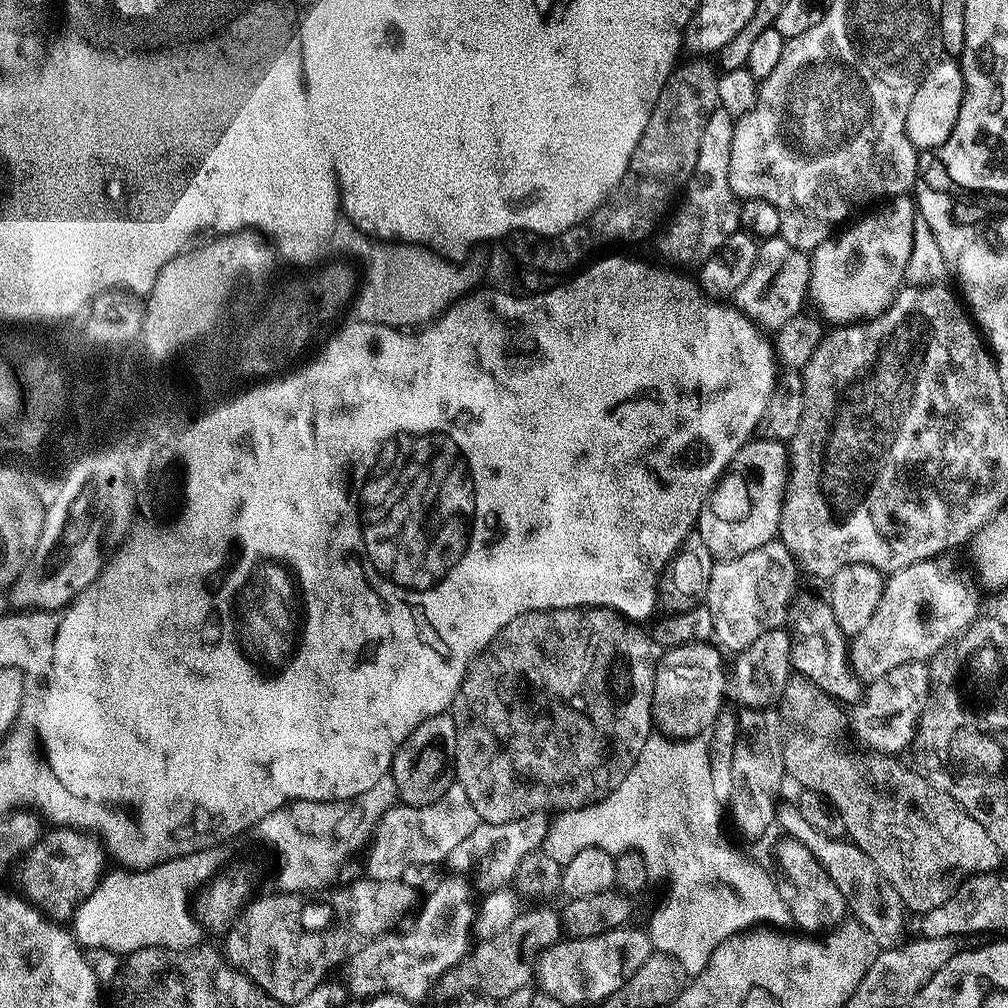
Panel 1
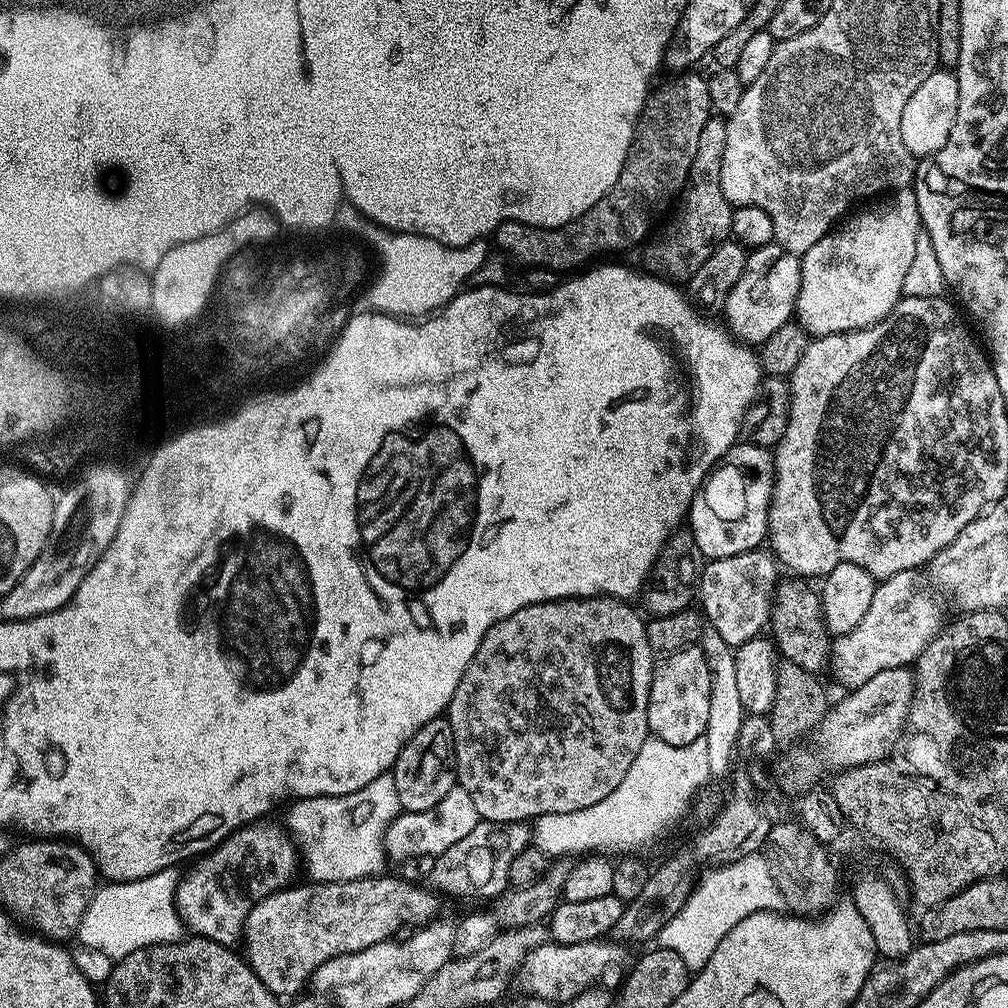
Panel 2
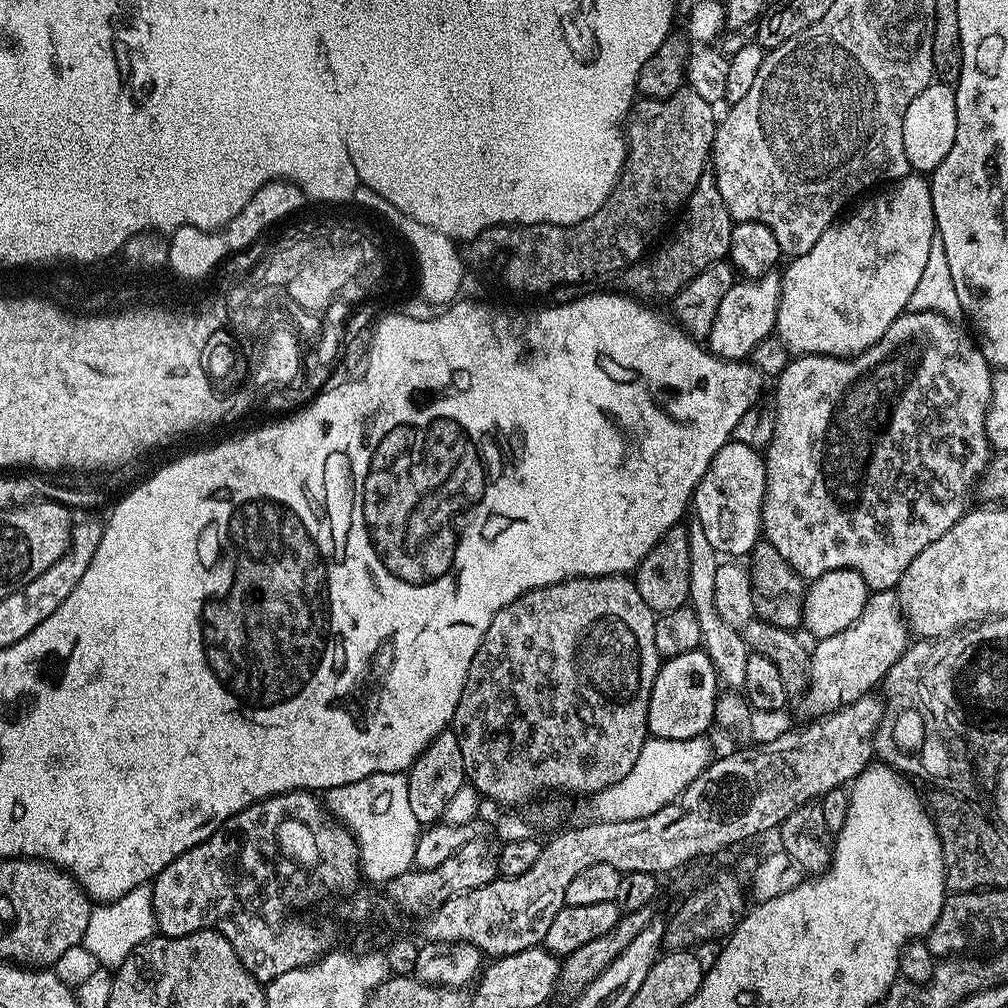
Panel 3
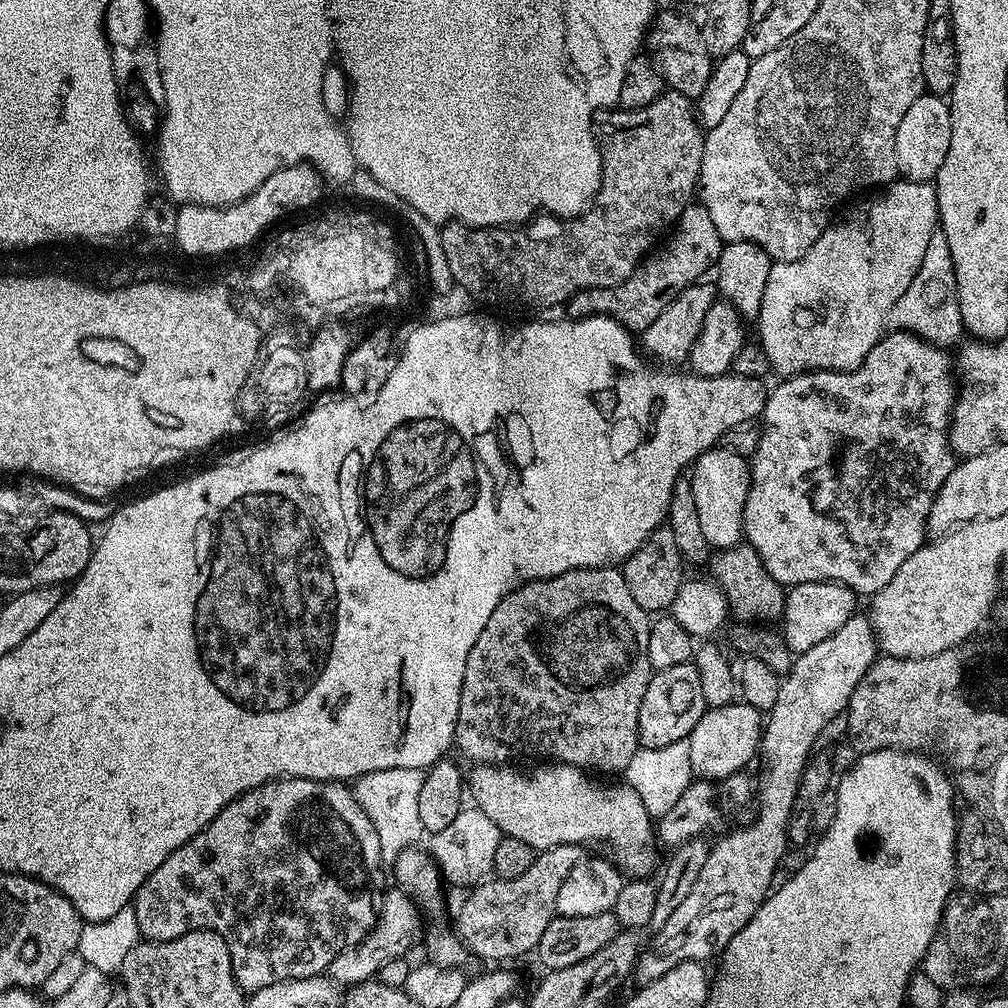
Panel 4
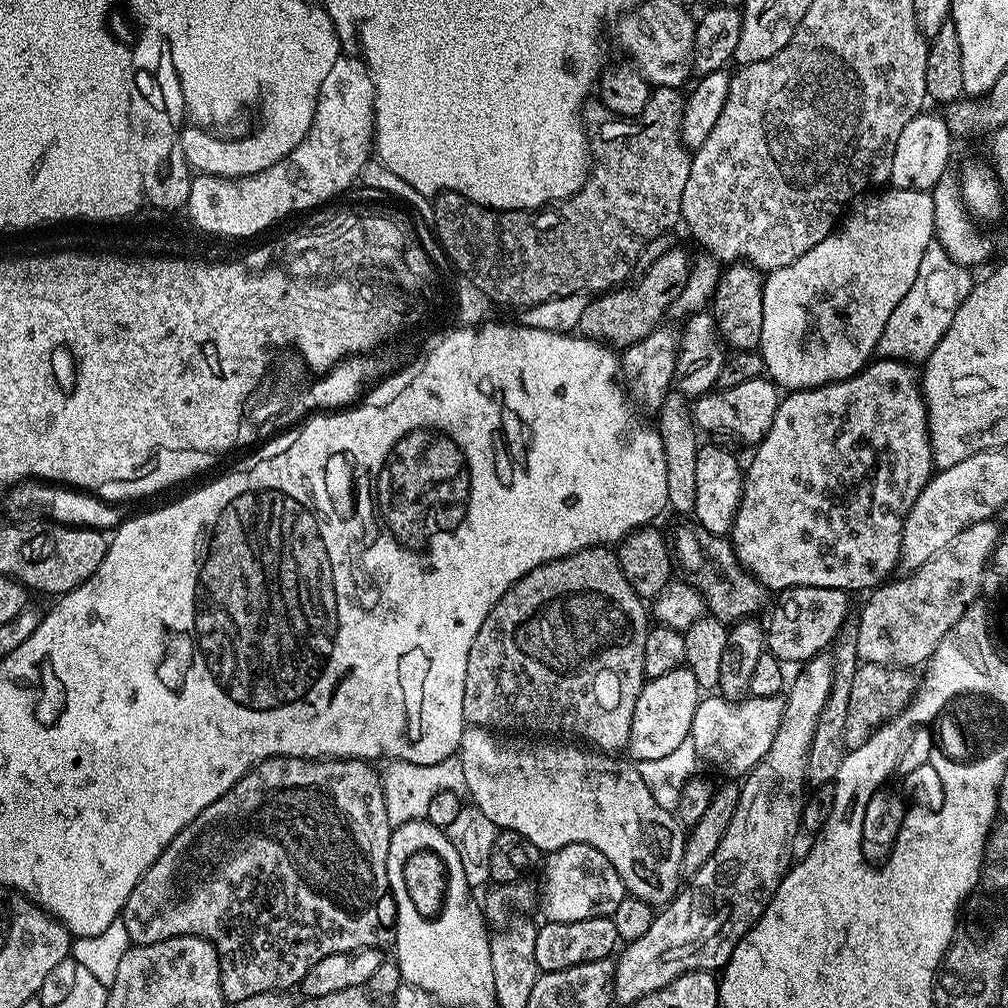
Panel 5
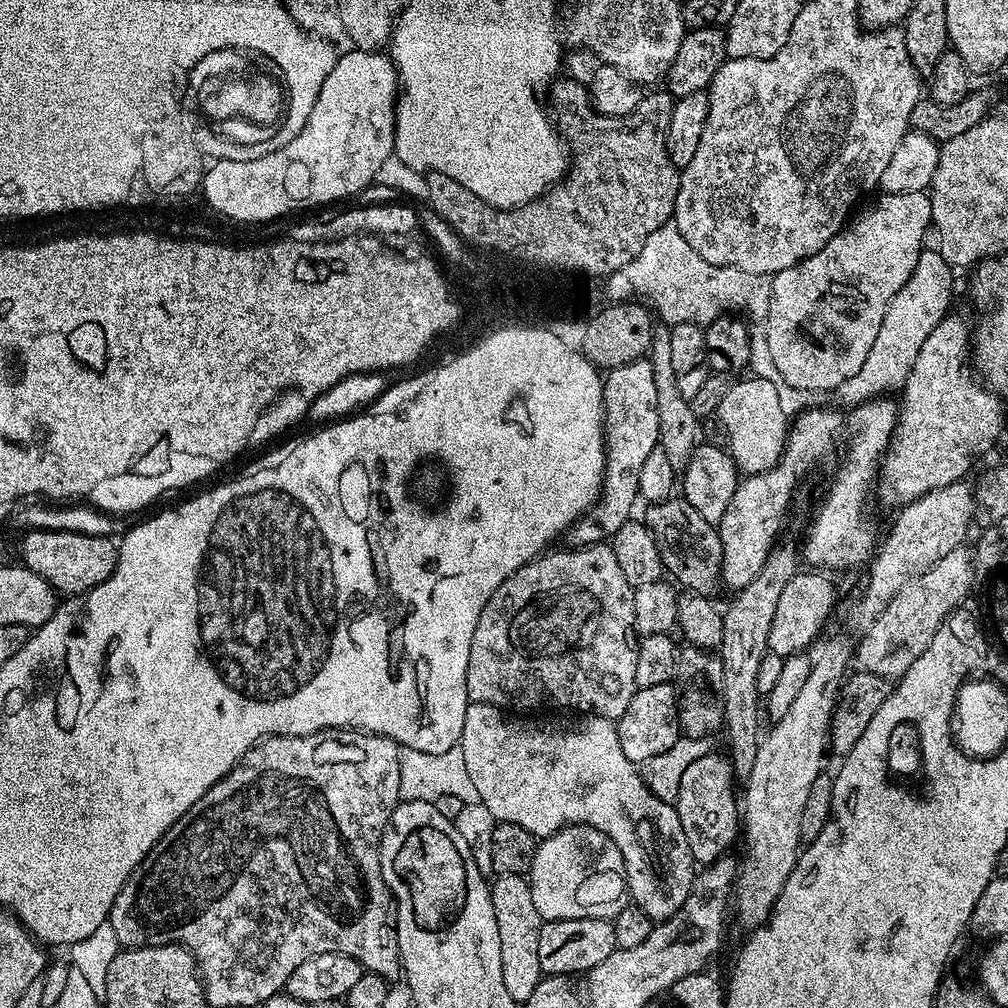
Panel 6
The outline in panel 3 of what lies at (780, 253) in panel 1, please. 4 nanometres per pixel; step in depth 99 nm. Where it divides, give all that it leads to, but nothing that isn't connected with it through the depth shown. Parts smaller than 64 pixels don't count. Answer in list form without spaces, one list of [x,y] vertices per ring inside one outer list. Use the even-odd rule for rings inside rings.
[[[769,270],[759,278],[744,278],[733,283],[726,294],[722,294],[722,302],[718,302],[718,314],[714,314],[714,326],[710,326],[710,334],[706,347],[714,356],[722,360],[739,360],[751,357],[754,346],[762,342],[762,338],[773,335],[776,327],[776,314],[780,301],[781,273]]]

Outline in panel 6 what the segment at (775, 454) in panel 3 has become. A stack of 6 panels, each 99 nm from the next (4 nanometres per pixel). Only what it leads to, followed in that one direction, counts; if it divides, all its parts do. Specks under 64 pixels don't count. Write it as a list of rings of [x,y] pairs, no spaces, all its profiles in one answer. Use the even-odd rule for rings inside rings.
[[[875,398],[865,401],[864,404],[854,404],[850,408],[841,408],[839,406],[827,406],[828,408],[812,408],[809,412],[804,412],[800,417],[791,421],[788,429],[788,439],[784,441],[784,452],[780,455],[780,461],[774,467],[769,468],[767,472],[756,472],[748,474],[737,483],[734,490],[734,498],[730,498],[730,506],[726,506],[726,514],[722,514],[718,531],[720,533],[720,541],[722,542],[722,566],[720,567],[720,579],[725,589],[732,588],[731,590],[739,590],[750,586],[750,582],[754,582],[754,578],[758,574],[758,570],[762,570],[762,566],[766,566],[766,558],[770,554],[770,550],[776,543],[780,532],[780,527],[784,524],[784,519],[788,516],[788,507],[792,504],[792,495],[796,492],[796,483],[807,474],[811,468],[816,467],[818,464],[826,464],[833,459],[836,460],[836,469],[832,472],[832,481],[828,484],[828,493],[824,496],[824,501],[820,504],[820,509],[816,512],[816,517],[812,520],[812,525],[808,528],[808,537],[805,538],[804,544],[802,540],[802,560],[805,565],[811,566],[816,570],[829,570],[828,568],[840,568],[839,570],[849,569],[863,569],[865,565],[871,561],[872,557],[878,551],[878,535],[876,536],[876,520],[872,517],[872,508],[868,505],[868,499],[873,499],[874,485],[878,480],[878,465],[884,458],[885,452],[888,451],[888,443],[892,441],[892,431],[896,428],[896,418],[898,415],[898,404],[895,399],[886,400],[890,398]]]

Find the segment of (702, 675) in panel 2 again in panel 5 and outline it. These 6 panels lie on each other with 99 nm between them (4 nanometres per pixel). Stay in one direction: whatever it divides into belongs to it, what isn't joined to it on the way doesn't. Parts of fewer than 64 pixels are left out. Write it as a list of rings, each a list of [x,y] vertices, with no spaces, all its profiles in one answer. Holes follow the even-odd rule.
[[[687,666],[670,670],[670,674],[662,674],[662,678],[645,679],[638,702],[634,702],[634,722],[630,722],[627,755],[639,762],[672,753],[682,741],[691,737],[694,710],[701,699],[702,689]]]

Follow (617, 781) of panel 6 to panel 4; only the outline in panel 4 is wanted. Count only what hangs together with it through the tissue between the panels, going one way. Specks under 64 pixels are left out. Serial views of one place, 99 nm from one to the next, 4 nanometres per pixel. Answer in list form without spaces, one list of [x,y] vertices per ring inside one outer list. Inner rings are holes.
[[[476,764],[471,776],[467,777],[466,788],[470,800],[475,807],[480,808],[498,826],[503,835],[522,838],[526,846],[537,850],[562,846],[563,844],[604,844],[609,848],[611,859],[621,873],[628,878],[648,878],[657,871],[656,829],[654,817],[642,806],[642,798],[638,798],[627,782],[620,784],[599,784],[595,775],[589,774],[583,768],[575,768],[573,764],[547,765],[549,768],[536,768],[527,776],[524,772],[515,772],[512,766],[502,764]]]

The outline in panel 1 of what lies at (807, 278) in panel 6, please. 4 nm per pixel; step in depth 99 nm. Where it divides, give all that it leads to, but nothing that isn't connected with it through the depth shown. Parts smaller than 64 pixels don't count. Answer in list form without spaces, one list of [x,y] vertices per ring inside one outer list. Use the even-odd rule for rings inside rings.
[[[908,194],[899,196],[872,211],[864,214],[869,216],[862,217],[857,224],[849,223],[843,231],[810,253],[812,273],[808,296],[811,303],[813,300],[822,308],[821,315],[827,321],[833,320],[831,323],[836,326],[879,316],[891,306],[892,299],[905,283],[904,271],[911,248],[911,222],[918,214],[913,197]]]

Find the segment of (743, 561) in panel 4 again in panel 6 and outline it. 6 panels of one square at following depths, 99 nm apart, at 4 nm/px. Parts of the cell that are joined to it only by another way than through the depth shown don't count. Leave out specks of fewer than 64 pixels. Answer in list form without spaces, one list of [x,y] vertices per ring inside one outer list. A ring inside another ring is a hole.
[[[683,499],[677,504],[660,503],[664,504],[650,505],[642,513],[642,519],[654,534],[654,542],[658,542],[665,573],[669,577],[672,575],[671,579],[689,593],[715,597],[715,592],[722,588],[722,542],[717,525],[706,522],[706,518],[702,518],[702,514],[698,514],[698,510],[694,510],[694,506]]]

